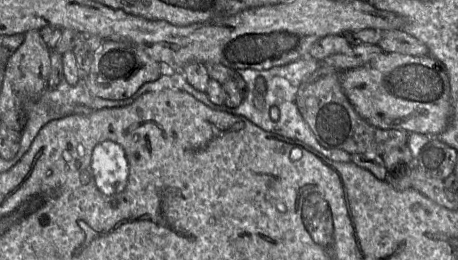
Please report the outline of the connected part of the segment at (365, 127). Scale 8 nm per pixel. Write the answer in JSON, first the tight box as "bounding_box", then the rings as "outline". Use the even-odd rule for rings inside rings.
{"bounding_box":[297,66,408,156],"outline":[[[319,66],[303,81],[297,92],[298,110],[318,142],[325,148],[340,149],[349,154],[365,153],[380,156],[393,148],[406,145],[408,132],[375,127],[356,112],[342,89],[341,72],[334,67]]]}

